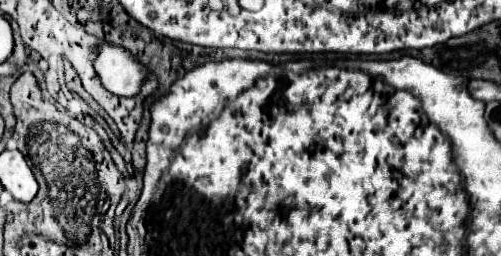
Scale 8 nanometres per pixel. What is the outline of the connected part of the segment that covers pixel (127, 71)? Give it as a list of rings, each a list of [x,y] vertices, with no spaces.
[[[104,45],[94,69],[100,75],[104,87],[122,97],[136,95],[144,83],[144,77],[148,75],[144,65],[118,45]]]

